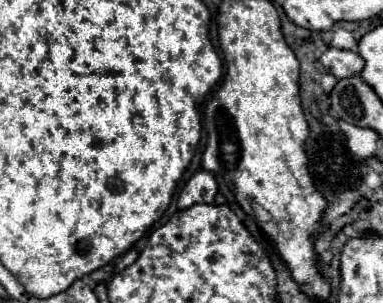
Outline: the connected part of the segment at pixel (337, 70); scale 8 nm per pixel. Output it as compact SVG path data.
M329 47L321 57L319 57L319 63L335 77L343 79L343 77L351 77L351 75L357 75L363 71L365 67L365 61L359 53L353 53L353 51L345 51L345 49L335 49L335 47Z

